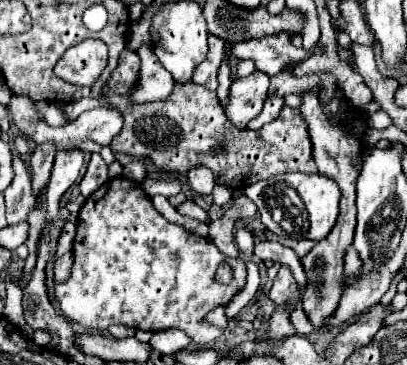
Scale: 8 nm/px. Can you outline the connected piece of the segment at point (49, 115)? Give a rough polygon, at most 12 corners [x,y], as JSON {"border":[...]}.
{"border":[[35,102],[37,111],[50,126],[68,123],[54,102]]}

